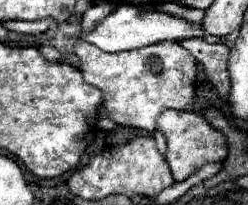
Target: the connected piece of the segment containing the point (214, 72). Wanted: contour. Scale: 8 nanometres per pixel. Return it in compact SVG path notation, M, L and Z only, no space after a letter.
M192 38L186 42L180 42L202 66L206 72L206 80L212 86L212 90L226 98L230 94L230 80L228 80L228 46L224 44L208 44L200 38Z

